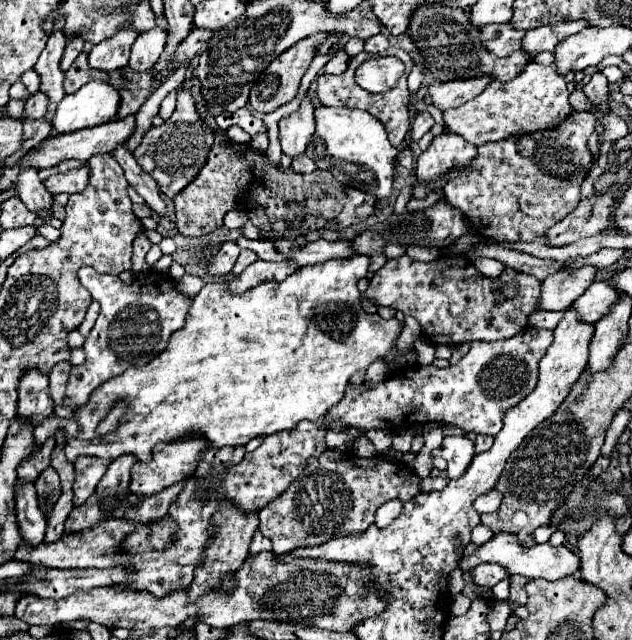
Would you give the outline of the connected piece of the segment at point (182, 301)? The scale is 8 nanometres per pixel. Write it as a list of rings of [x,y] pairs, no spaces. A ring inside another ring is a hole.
[[[81,267],[79,281],[101,305],[101,309],[83,345],[87,361],[83,365],[71,367],[69,373],[65,397],[73,407],[87,405],[95,387],[115,375],[121,375],[127,367],[145,365],[155,359],[167,347],[169,337],[185,325],[185,317],[191,307],[191,297],[181,293],[173,281],[163,281],[159,275],[149,275],[145,279],[133,281],[131,285],[125,285],[115,275],[105,275],[93,271],[91,267]]]

